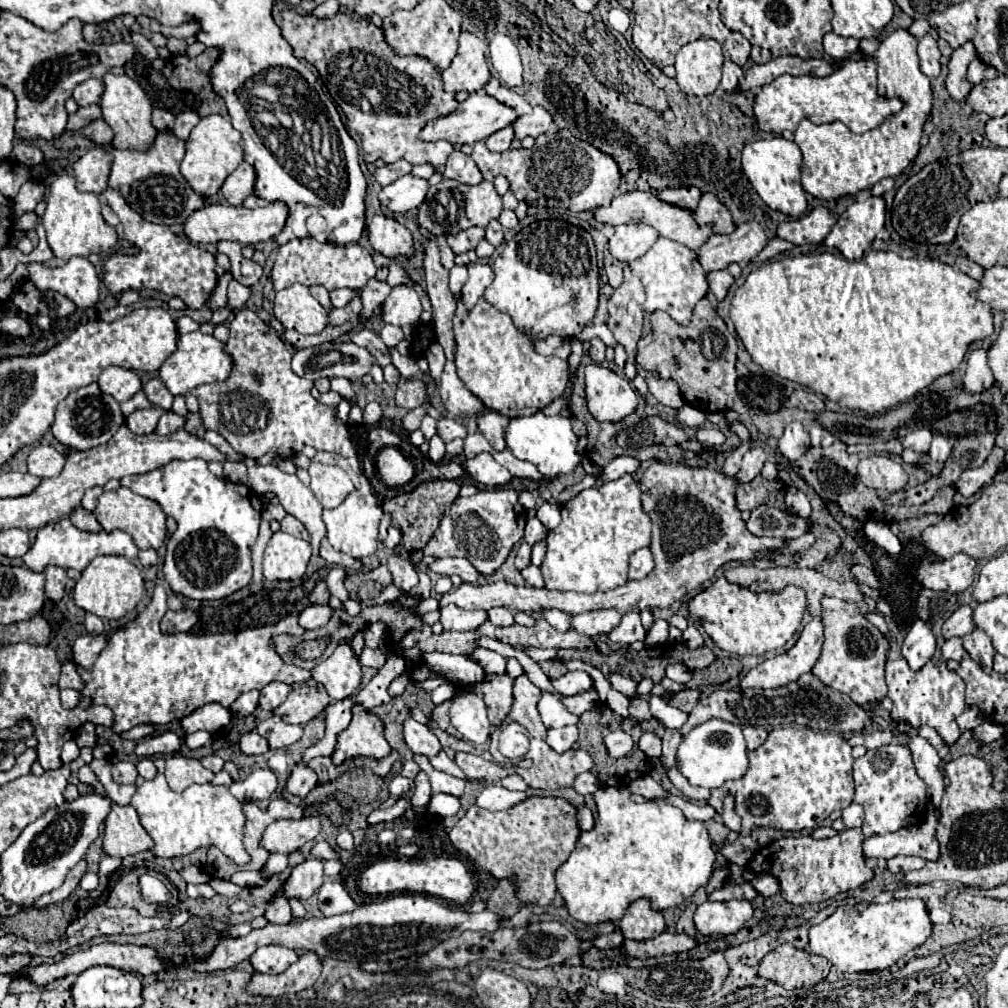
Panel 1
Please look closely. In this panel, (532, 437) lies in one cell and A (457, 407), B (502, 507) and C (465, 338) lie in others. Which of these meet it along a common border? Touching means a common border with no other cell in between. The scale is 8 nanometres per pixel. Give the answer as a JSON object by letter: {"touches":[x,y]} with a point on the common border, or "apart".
{"A":"apart","B":"apart","C":{"touches":[526,415]}}

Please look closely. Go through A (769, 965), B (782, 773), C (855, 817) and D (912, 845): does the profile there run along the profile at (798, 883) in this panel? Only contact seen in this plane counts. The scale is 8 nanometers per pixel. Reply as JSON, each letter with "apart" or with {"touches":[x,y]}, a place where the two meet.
{"A":"apart","B":{"touches":[801,832]},"C":{"touches":[854,827]},"D":{"touches":[862,851]}}

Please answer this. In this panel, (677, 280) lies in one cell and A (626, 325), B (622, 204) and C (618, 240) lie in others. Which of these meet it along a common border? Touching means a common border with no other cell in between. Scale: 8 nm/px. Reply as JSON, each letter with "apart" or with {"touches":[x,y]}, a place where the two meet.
{"A":{"touches":[641,285]},"B":{"touches":[678,242]},"C":{"touches":[645,252]}}

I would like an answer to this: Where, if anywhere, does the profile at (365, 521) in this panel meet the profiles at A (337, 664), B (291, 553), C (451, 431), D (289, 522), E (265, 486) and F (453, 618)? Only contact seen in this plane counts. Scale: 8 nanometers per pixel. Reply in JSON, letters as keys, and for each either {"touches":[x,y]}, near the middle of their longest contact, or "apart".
{"A":"apart","B":"apart","C":"apart","D":"apart","E":{"touches":[324,523]},"F":"apart"}

